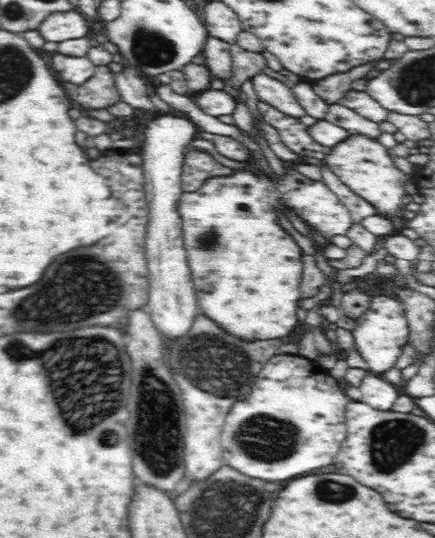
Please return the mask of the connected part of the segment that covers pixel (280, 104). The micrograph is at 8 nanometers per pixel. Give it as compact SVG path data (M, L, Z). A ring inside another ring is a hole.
M256 74L251 79L256 95L262 101L272 104L278 111L299 119L306 110L299 104L289 86L265 74Z

